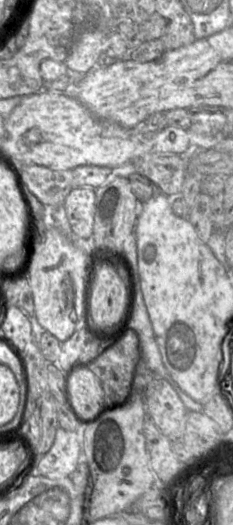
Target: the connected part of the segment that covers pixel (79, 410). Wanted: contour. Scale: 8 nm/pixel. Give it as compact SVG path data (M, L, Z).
M78 366L69 373L67 394L74 413L81 417L92 416L104 402L101 383L87 366Z

